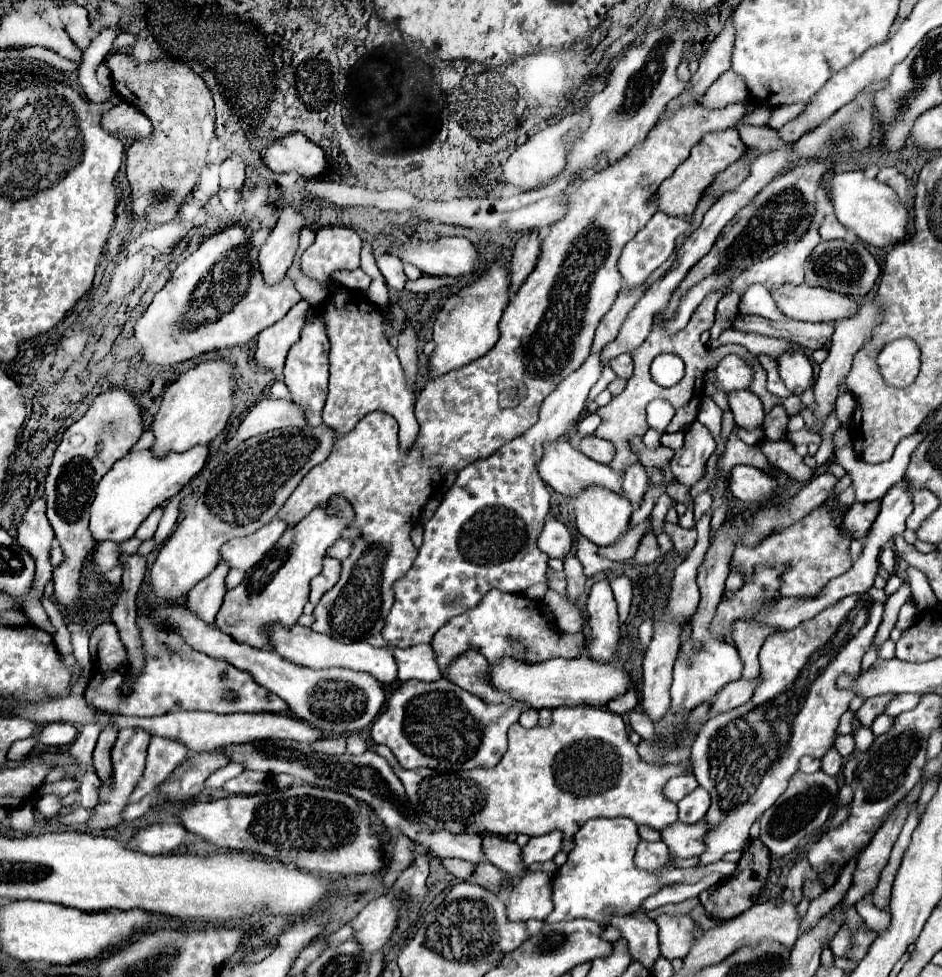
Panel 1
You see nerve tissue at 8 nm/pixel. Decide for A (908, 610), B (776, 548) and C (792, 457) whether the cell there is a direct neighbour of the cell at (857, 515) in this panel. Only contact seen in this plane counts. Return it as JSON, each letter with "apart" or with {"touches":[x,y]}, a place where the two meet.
{"A":"apart","B":{"touches":[846,532]},"C":"apart"}

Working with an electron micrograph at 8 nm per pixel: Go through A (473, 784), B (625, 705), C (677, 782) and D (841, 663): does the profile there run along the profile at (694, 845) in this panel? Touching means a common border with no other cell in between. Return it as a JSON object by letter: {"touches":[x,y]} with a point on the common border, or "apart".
{"A":{"touches":[668,825]},"B":"apart","C":"apart","D":{"touches":[705,836]}}

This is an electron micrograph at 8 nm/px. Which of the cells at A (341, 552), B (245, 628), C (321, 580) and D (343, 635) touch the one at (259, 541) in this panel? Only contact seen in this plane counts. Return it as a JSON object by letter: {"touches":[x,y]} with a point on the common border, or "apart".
{"A":"apart","B":{"touches":[268,551]},"C":"apart","D":{"touches":[284,520]}}

